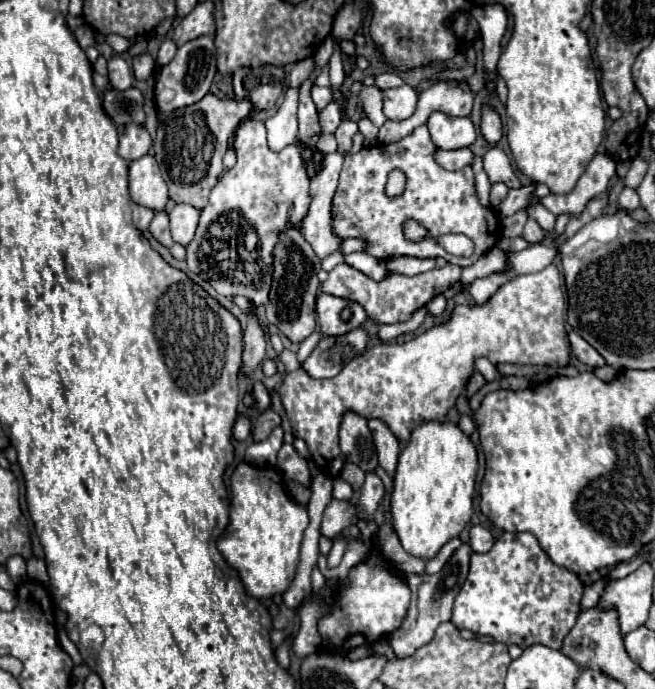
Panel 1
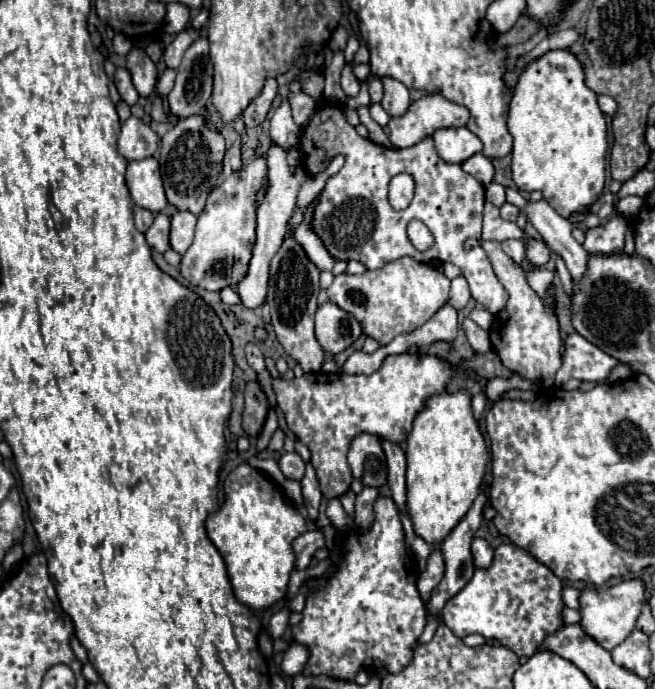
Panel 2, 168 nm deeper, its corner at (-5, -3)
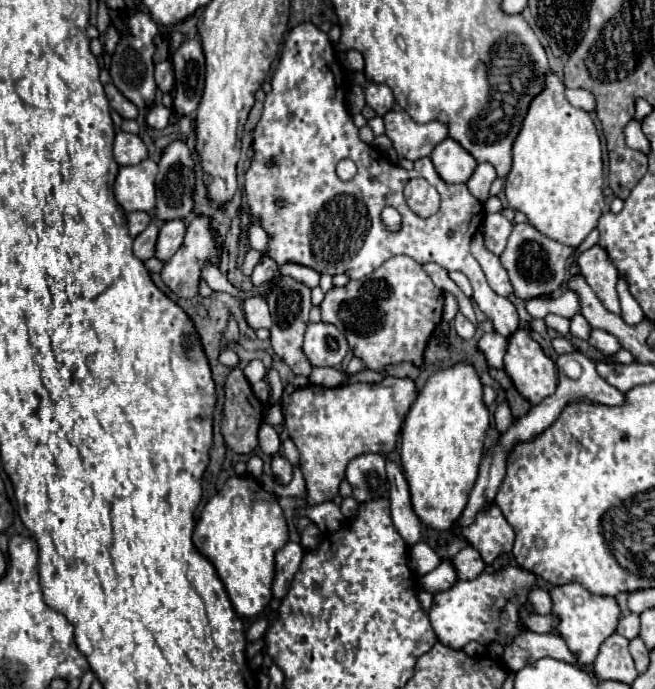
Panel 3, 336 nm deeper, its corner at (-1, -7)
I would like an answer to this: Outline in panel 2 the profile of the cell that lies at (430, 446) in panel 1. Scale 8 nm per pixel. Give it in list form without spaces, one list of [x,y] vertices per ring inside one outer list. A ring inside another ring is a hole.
[[[464,389],[428,397],[408,435],[408,515],[416,533],[432,545],[442,543],[442,537],[466,515],[484,479],[488,449],[478,421],[472,415],[470,401],[472,397]]]

